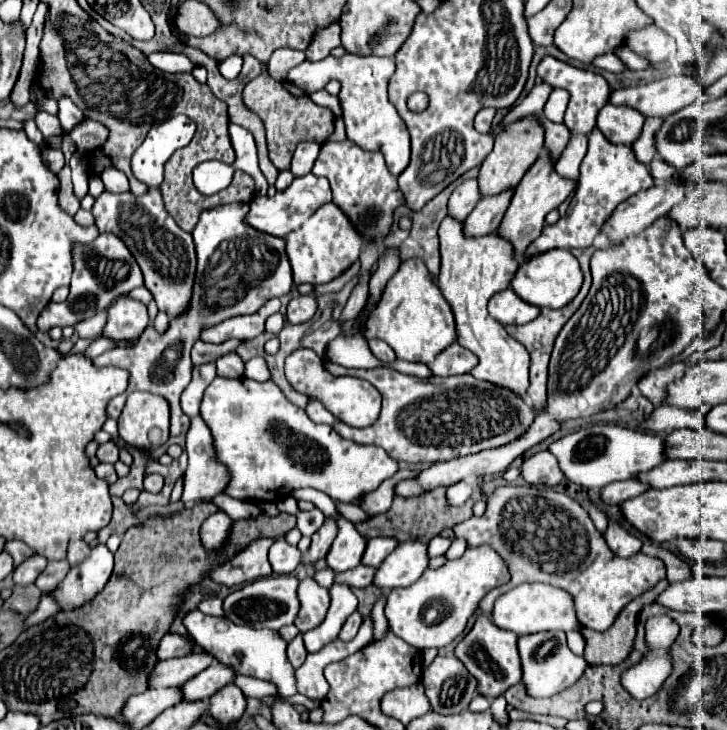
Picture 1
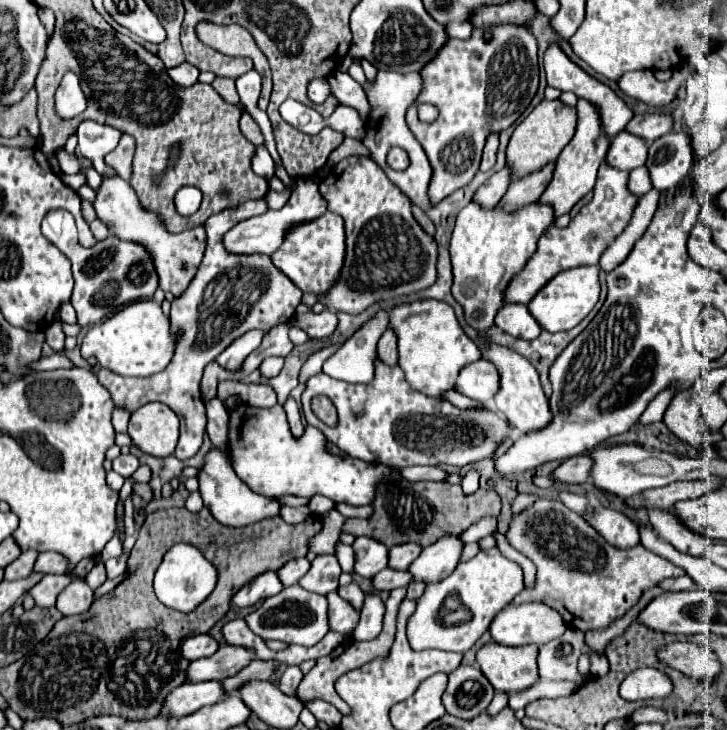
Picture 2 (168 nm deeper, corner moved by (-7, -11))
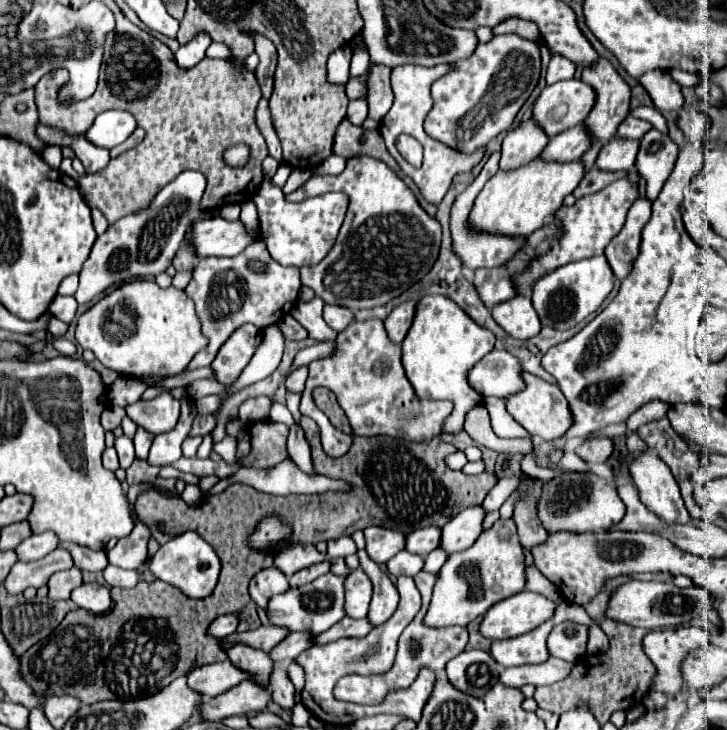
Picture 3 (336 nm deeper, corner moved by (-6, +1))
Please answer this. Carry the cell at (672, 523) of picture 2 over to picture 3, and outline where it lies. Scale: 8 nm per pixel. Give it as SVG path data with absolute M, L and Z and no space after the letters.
M647 450L641 456L637 456L631 462L629 470L635 486L639 488L639 496L643 504L651 512L655 512L667 522L687 524L691 520L683 504L675 476L653 450Z

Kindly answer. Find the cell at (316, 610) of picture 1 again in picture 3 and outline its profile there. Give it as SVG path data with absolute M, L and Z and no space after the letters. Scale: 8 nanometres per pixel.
M357 568L347 576L345 582L347 600L345 600L345 612L351 618L365 618L371 602L371 580L369 576Z

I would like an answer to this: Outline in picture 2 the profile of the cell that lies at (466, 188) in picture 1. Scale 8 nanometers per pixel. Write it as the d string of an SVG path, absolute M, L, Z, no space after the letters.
M502 168L500 172L492 174L484 182L484 186L478 188L472 202L480 204L480 208L494 208L500 202L500 198L504 196L504 192L508 190L508 186L510 186L510 172L508 172L508 168Z

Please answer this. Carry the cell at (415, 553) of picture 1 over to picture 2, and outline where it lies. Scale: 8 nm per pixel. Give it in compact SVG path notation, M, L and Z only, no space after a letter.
M444 536L436 544L424 548L420 556L410 564L412 582L440 582L444 580L458 564L462 552L462 542L458 536Z

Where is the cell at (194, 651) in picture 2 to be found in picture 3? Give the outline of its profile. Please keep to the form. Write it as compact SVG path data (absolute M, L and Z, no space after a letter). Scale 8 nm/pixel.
M225 614L225 616L219 616L217 620L213 620L213 624L209 626L209 634L223 638L223 636L233 634L237 630L237 626L239 626L237 614Z

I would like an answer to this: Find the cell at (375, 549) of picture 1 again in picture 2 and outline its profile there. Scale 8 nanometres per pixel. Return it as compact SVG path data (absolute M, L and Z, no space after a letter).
M398 544L390 548L388 554L388 568L392 570L406 570L410 566L410 562L420 554L420 546L418 544Z

